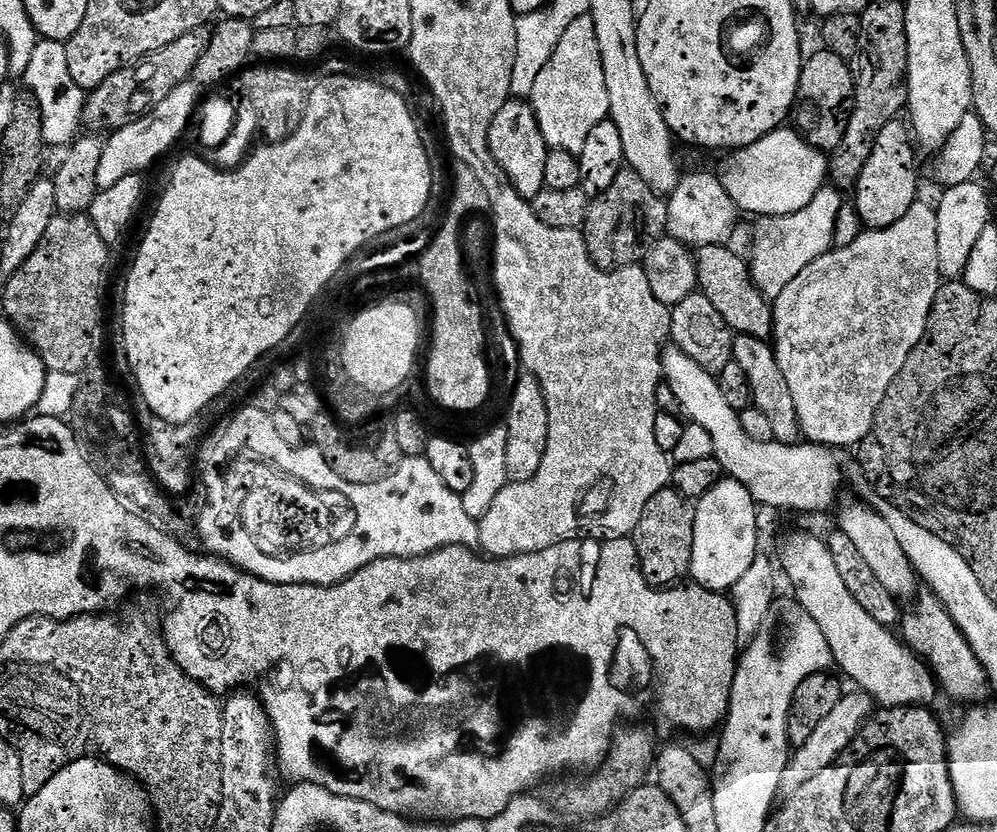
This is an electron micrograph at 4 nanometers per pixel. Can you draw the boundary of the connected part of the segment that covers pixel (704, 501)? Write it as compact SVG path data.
M724 478L717 482L717 484L715 484L713 488L710 489L710 491L707 492L701 500L695 501L694 508L696 508L696 513L694 513L692 516L692 522L690 516L690 555L686 560L687 571L692 571L693 578L696 579L702 587L704 587L701 589L707 590L712 594L727 593L731 588L733 588L733 586L735 586L735 583L738 582L740 577L742 577L742 574L745 574L747 568L750 567L751 562L755 557L756 549L758 547L758 541L756 541L756 538L758 539L758 531L756 529L756 515L758 505L756 501L752 499L752 495L749 494L746 489L742 487L742 485L737 483L736 480L731 478Z

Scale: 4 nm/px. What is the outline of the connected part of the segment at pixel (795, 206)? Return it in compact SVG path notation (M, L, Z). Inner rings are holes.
M781 126L758 142L735 149L727 156L716 170L717 182L737 211L752 214L755 218L785 216L805 209L825 187L828 176L827 157L819 149L810 148L788 126Z

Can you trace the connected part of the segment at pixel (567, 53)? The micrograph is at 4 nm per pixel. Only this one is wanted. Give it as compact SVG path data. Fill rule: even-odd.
M578 19L570 26L566 26L566 32L558 38L558 44L554 46L553 53L534 78L530 93L530 107L536 118L536 130L541 141L549 149L561 152L571 153L573 150L579 150L591 133L601 127L599 124L605 123L608 103L604 97L604 85L600 82L596 59L596 39L592 33L591 23Z

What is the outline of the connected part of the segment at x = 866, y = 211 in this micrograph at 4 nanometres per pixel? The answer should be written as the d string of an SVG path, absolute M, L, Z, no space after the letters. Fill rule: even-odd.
M895 119L876 134L871 148L863 157L859 175L854 183L856 192L856 208L854 215L865 229L888 228L902 217L913 211L912 203L916 200L916 182L908 174L908 158L906 144L910 132Z

